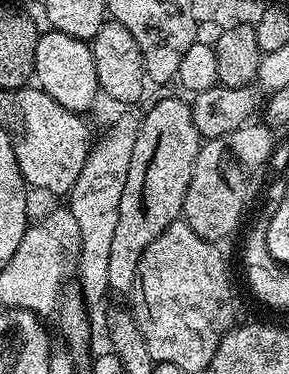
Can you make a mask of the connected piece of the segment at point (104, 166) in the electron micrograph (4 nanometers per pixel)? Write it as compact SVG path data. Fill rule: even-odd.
M135 119L120 120L101 140L99 137L98 143L88 149L82 174L78 174L66 200L67 208L74 214L74 222L78 222L80 235L78 287L84 295L85 304L89 306L102 303L104 292L109 291L110 241L114 239L114 226L118 223L118 202L122 202L122 189L126 187L126 174L130 170L130 154L134 154L137 127Z

